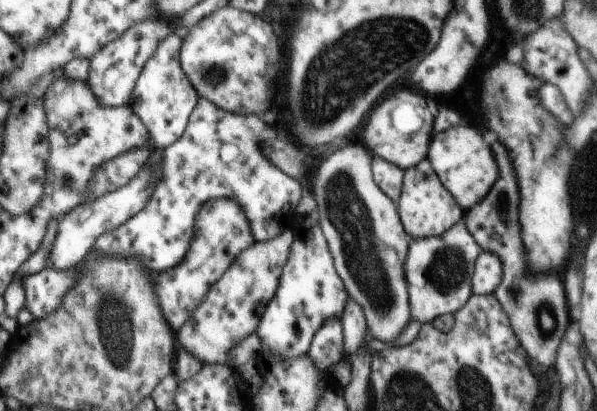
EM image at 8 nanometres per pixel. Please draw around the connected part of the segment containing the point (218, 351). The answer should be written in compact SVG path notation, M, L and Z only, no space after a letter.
M291 231L281 232L277 239L255 242L241 255L237 255L225 275L209 289L201 307L197 307L191 319L187 319L179 329L179 343L197 359L201 359L203 365L229 363L227 353L230 354L237 343L257 331L267 303L273 299L279 287L281 271L289 259L293 245Z

